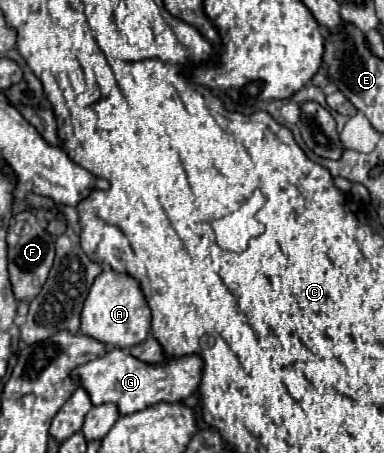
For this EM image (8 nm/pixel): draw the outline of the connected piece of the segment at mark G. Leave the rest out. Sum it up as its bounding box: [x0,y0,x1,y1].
[70,349,202,415]

